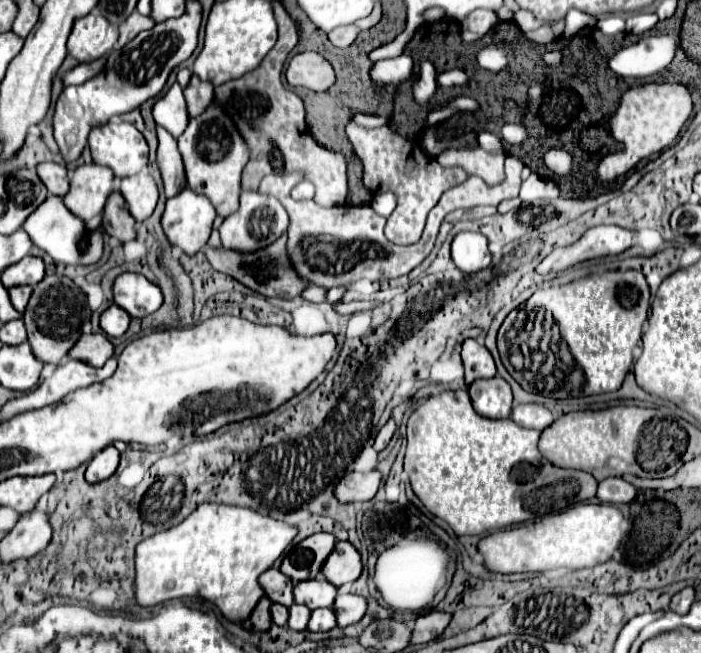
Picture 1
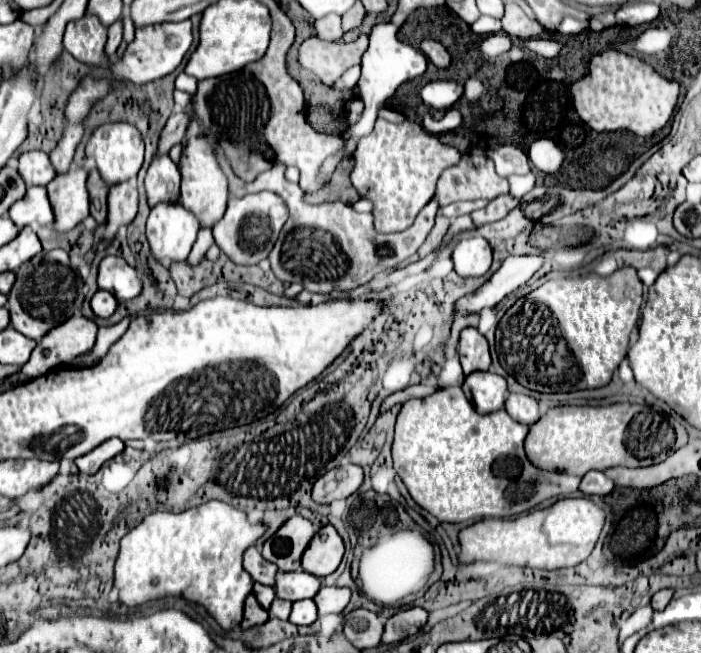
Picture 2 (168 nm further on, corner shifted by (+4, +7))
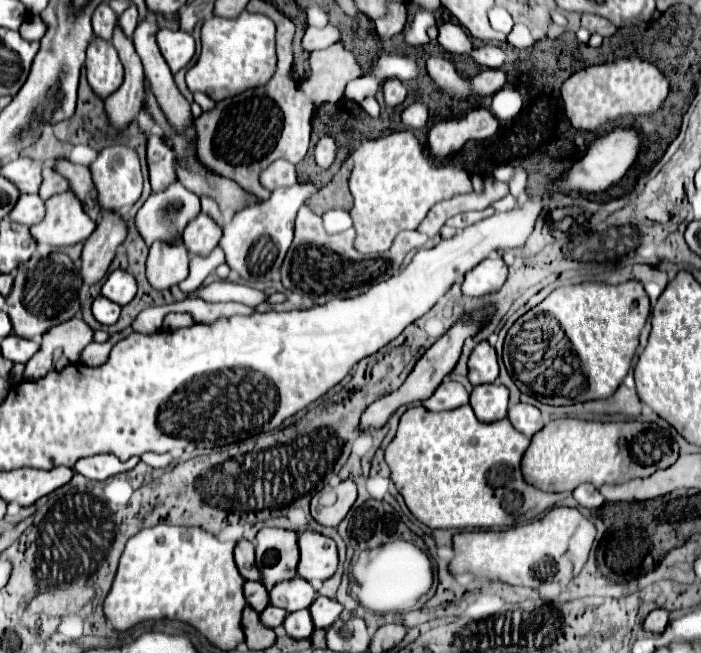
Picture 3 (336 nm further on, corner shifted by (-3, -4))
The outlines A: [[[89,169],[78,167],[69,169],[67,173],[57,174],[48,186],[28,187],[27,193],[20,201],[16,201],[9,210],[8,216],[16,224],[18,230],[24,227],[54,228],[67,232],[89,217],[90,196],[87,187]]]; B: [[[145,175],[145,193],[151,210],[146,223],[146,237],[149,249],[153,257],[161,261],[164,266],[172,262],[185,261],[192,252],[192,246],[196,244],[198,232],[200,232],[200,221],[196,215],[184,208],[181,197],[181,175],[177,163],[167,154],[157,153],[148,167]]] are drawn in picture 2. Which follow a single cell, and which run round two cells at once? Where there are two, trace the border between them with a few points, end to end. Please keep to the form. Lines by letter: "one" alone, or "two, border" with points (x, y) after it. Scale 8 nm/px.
A: two, border (47, 186), (47, 197), (54, 216), (53, 227)
B: two, border (179, 200), (161, 200), (150, 207)

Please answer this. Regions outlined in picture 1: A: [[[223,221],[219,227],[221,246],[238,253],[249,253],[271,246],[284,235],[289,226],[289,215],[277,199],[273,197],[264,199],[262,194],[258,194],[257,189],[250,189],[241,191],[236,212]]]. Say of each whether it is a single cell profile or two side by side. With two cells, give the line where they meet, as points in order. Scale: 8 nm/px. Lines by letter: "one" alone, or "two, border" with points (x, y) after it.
A: one

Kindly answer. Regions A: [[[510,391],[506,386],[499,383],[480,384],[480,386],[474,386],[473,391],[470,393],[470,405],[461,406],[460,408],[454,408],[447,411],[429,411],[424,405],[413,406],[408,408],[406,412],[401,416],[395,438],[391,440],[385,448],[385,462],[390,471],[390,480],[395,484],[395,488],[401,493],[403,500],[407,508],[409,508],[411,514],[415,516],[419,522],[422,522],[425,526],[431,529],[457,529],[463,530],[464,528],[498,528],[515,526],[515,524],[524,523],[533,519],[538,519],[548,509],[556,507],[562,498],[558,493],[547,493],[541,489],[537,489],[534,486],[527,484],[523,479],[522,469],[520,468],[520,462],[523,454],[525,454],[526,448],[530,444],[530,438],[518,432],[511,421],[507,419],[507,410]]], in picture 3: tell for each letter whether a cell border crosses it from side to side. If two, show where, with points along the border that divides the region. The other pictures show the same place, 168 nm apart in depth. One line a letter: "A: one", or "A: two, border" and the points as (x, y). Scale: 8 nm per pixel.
A: two, border (470, 404), (473, 413), (481, 421), (494, 422), (497, 419), (506, 417)

